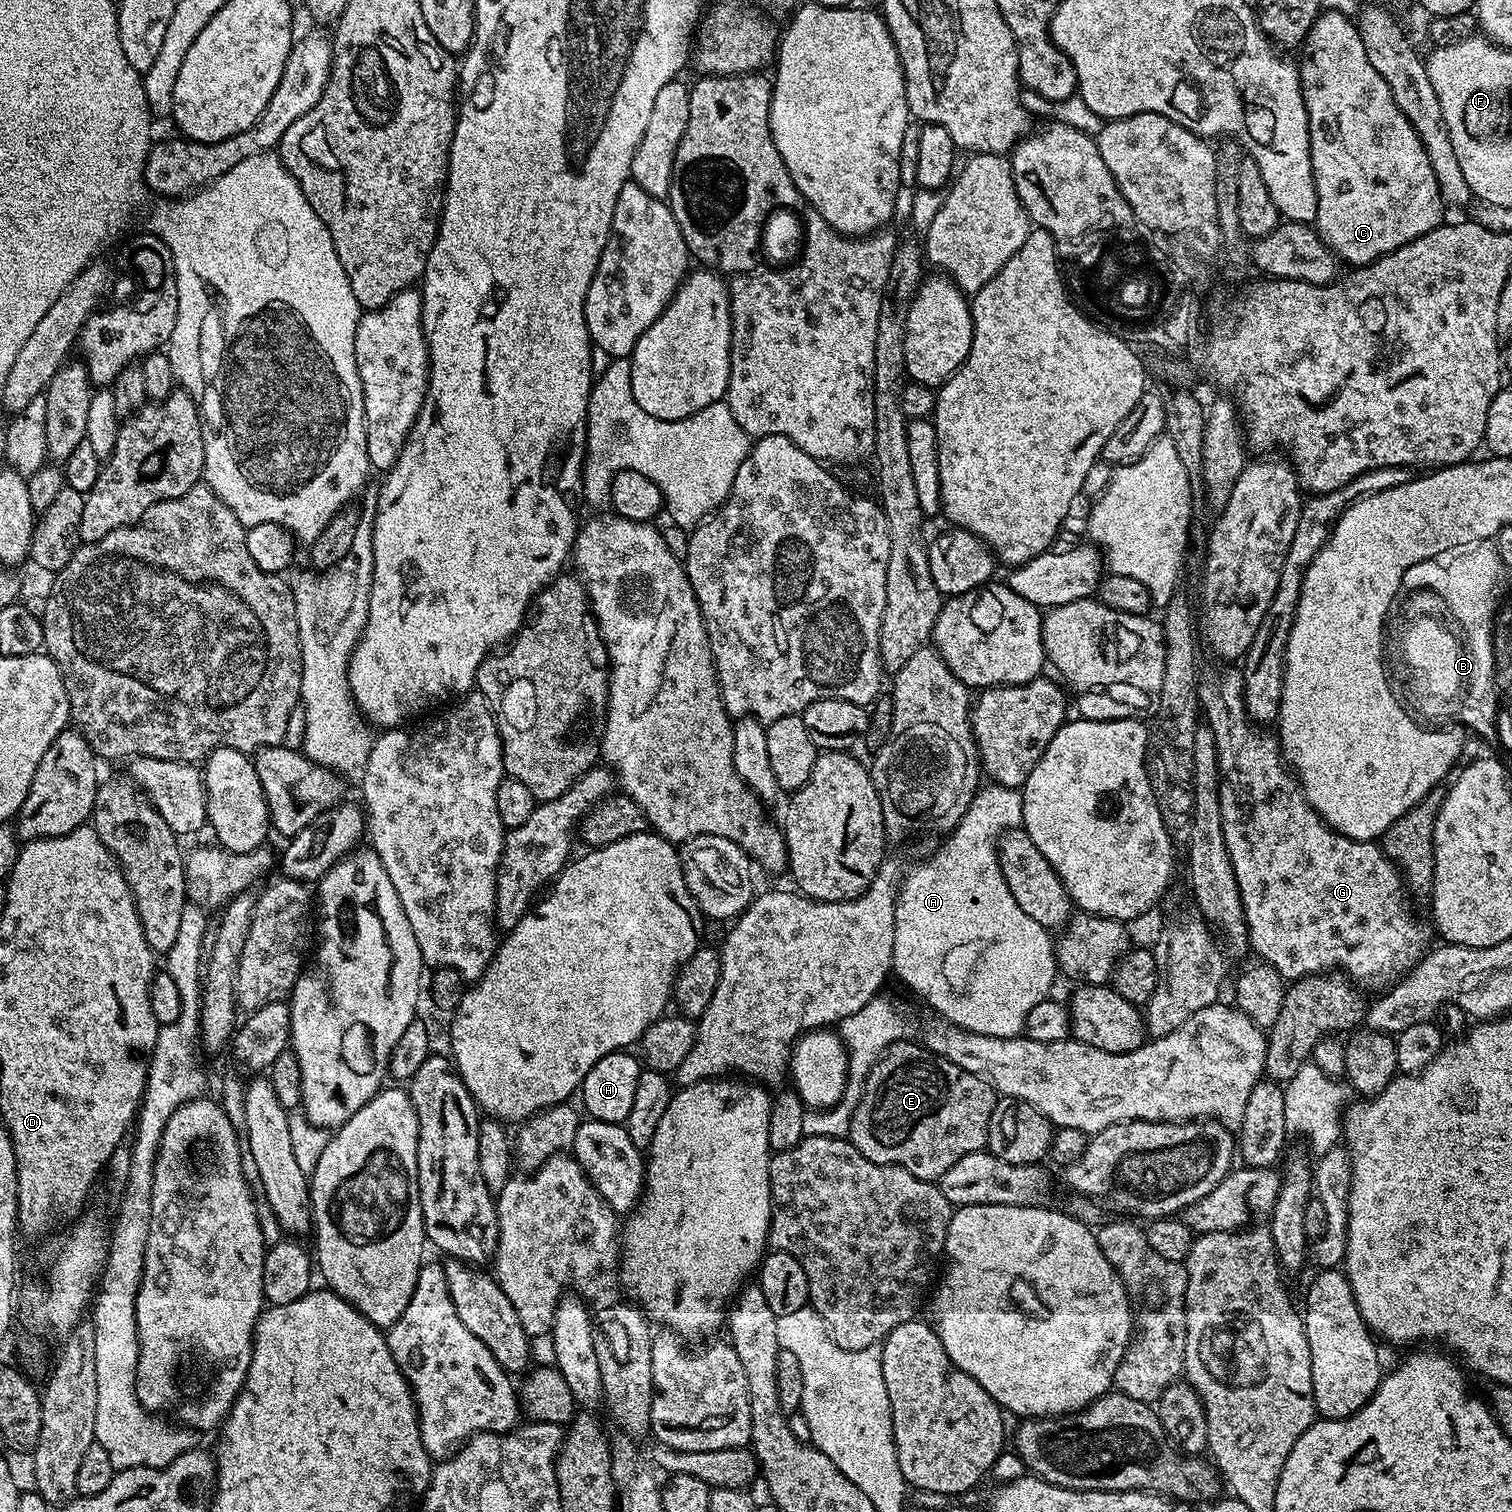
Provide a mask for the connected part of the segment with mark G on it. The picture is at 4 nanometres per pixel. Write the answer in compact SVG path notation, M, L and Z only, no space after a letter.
M1220 666L1224 668L1208 668L1199 673L1198 683L1196 686L1196 695L1200 698L1200 707L1203 715L1208 715L1207 723L1210 725L1212 732L1216 735L1216 749L1218 750L1218 766L1220 767L1220 801L1222 802L1222 834L1226 838L1226 850L1230 854L1230 862L1234 866L1234 878L1238 878L1238 894L1242 898L1242 910L1244 911L1244 917L1246 918L1246 926L1248 927L1248 947L1254 953L1257 952L1260 955L1259 959L1263 963L1273 967L1274 970L1281 975L1281 978L1285 982L1295 982L1297 980L1303 980L1305 976L1313 974L1328 974L1333 970L1339 970L1343 975L1347 976L1353 984L1359 986L1361 989L1369 990L1368 988L1380 988L1376 990L1387 990L1392 987L1398 980L1401 979L1405 974L1412 971L1413 968L1419 964L1420 959L1425 956L1425 953L1429 951L1430 943L1428 944L1428 928L1424 924L1419 924L1416 921L1416 916L1412 913L1413 901L1410 899L1409 893L1406 891L1404 886L1404 878L1400 875L1399 868L1395 864L1391 864L1388 861L1387 854L1384 853L1384 849L1380 847L1379 843L1370 840L1351 840L1346 838L1340 832L1335 832L1333 828L1324 822L1324 819L1318 815L1317 812L1311 808L1308 804L1308 799L1305 798L1303 792L1300 791L1300 782L1296 779L1291 767L1286 763L1282 749L1280 747L1279 739L1275 735L1272 736L1271 731L1265 730L1259 724L1253 724L1248 718L1247 712L1244 710L1244 674L1239 667L1236 666Z

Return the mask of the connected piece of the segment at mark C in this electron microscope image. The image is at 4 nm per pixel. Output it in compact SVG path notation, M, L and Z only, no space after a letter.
M1321 11L1316 21L1310 26L1308 36L1302 43L1302 50L1304 50L1304 57L1299 57L1298 60L1300 88L1302 98L1306 102L1306 114L1310 122L1310 162L1314 170L1314 182L1318 194L1318 214L1314 227L1330 251L1335 252L1343 263L1345 260L1348 266L1372 264L1378 258L1389 256L1394 250L1422 238L1422 234L1437 228L1445 219L1446 203L1440 193L1439 184L1435 180L1430 158L1427 157L1427 152L1414 126L1410 126L1406 114L1402 114L1402 110L1398 108L1398 102L1394 102L1394 94L1390 94L1390 86L1386 86L1386 78L1382 78L1382 74L1378 74L1374 66L1370 66L1370 58L1366 58L1366 46L1362 42L1355 23L1343 12Z

